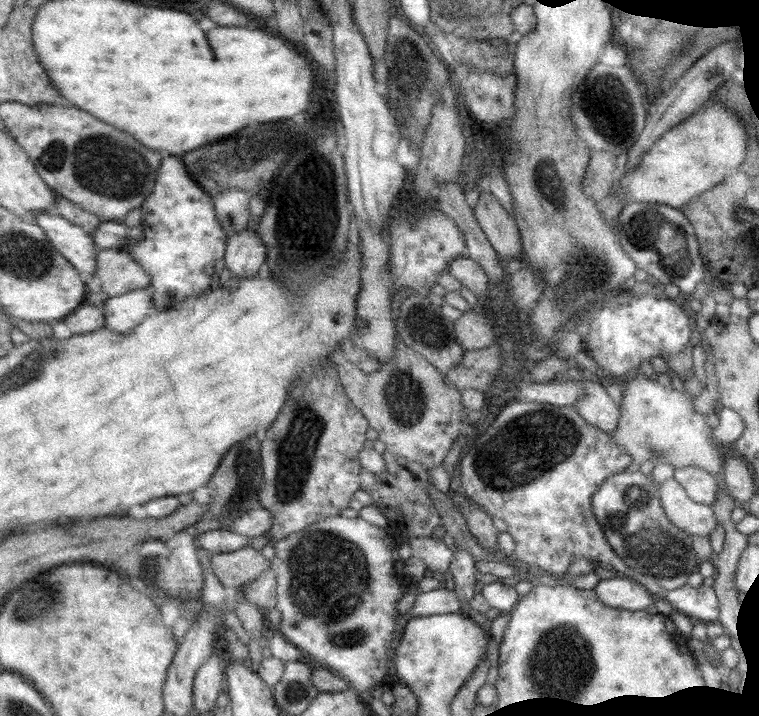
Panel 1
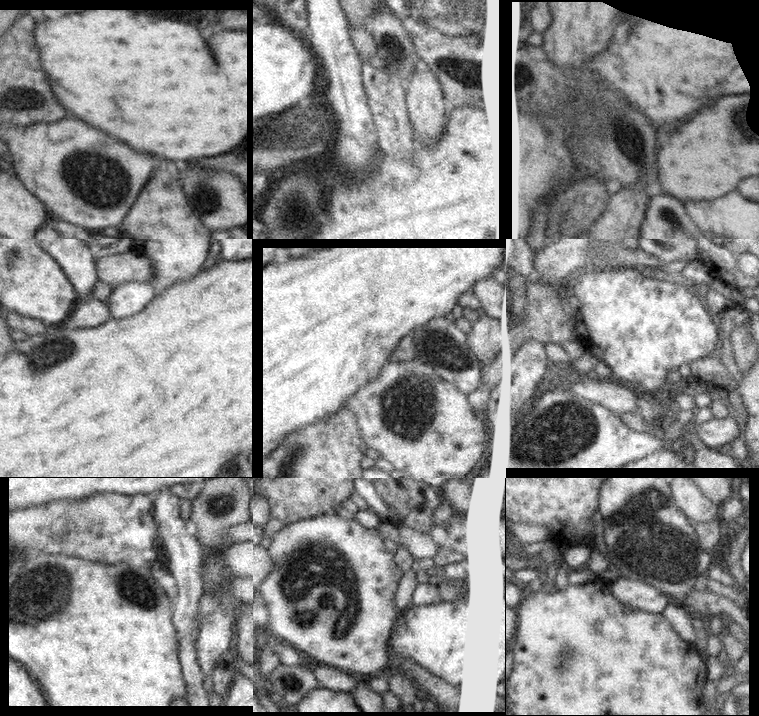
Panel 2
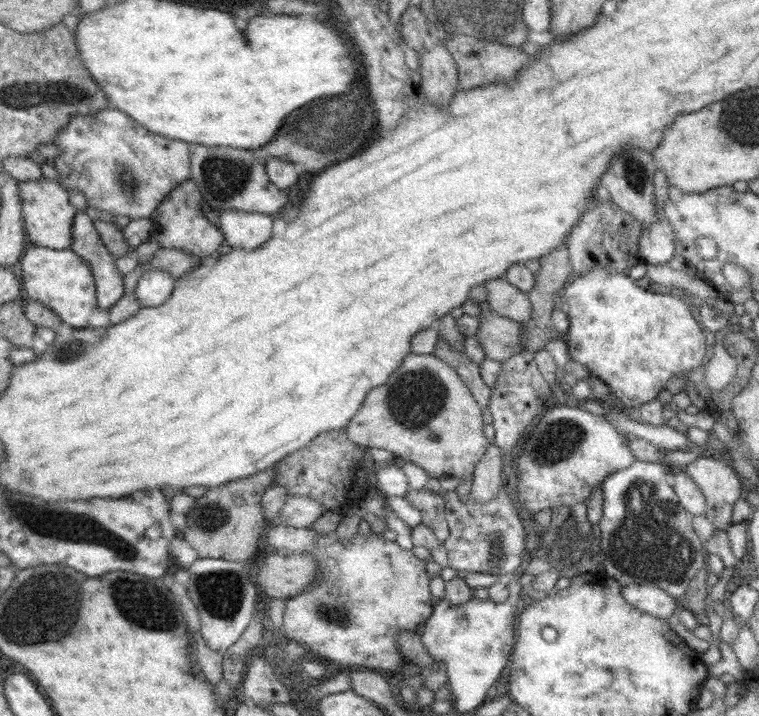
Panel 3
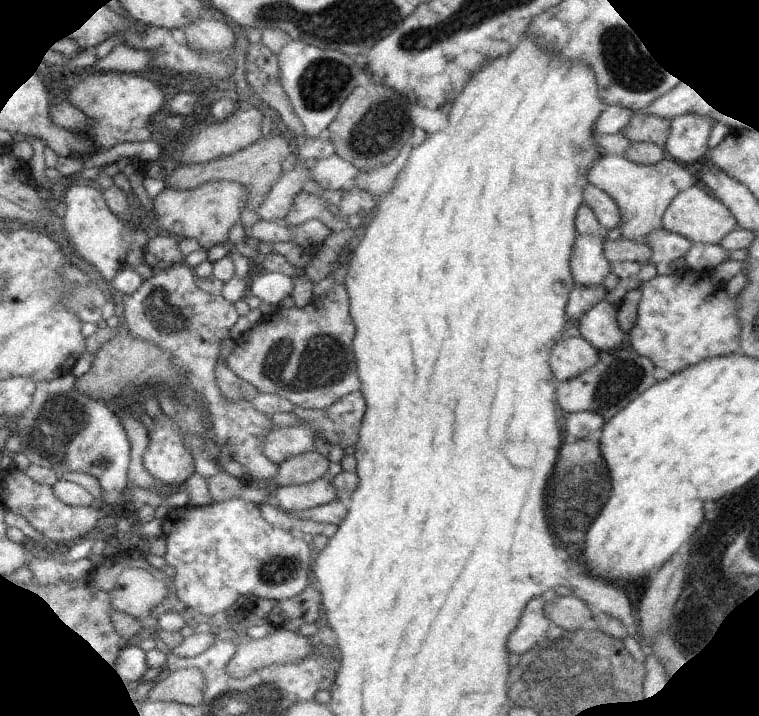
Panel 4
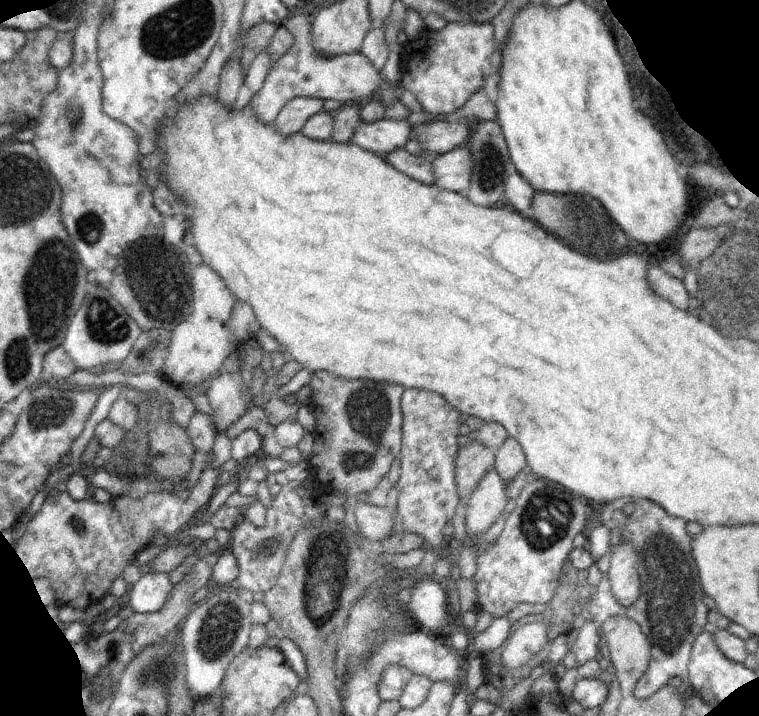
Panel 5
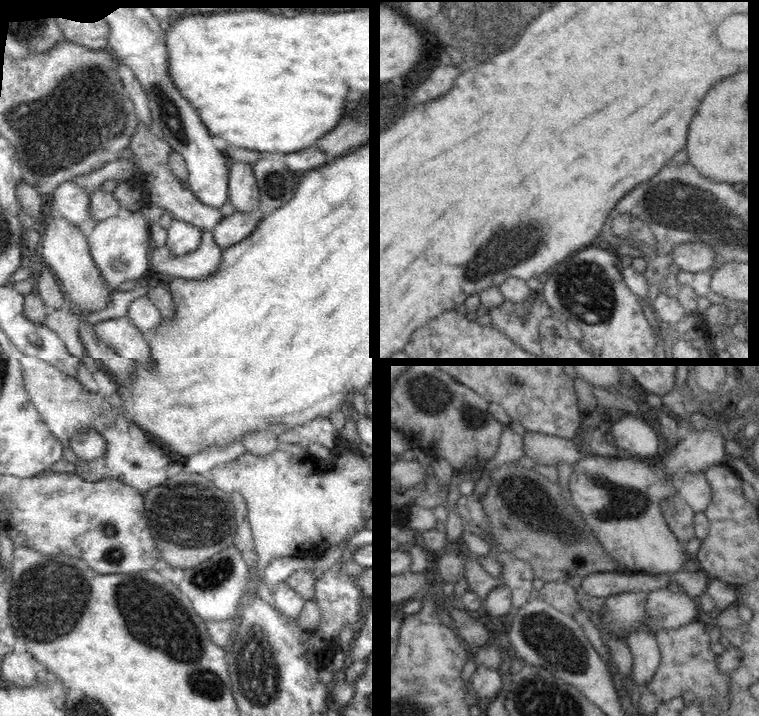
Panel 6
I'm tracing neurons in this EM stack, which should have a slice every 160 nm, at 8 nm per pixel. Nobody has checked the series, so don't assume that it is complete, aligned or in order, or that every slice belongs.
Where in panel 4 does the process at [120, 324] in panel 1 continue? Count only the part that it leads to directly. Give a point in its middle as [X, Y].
[590, 266]

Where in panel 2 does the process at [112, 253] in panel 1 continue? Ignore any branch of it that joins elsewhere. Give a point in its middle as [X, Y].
[129, 267]

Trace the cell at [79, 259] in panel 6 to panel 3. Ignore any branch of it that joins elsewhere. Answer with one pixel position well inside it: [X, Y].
[50, 216]

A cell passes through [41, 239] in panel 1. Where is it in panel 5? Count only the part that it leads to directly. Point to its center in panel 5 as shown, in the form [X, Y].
[302, 72]

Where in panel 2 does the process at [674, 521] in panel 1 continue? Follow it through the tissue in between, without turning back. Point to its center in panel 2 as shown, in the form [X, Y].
[688, 498]

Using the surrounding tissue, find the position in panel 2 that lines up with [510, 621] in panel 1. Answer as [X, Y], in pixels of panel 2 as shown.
[515, 619]

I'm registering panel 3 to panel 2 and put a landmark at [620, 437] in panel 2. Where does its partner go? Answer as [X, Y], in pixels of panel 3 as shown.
[607, 447]

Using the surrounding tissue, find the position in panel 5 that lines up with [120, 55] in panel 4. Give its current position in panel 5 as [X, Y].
[9, 508]

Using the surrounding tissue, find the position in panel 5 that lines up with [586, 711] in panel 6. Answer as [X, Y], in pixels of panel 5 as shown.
[171, 696]

